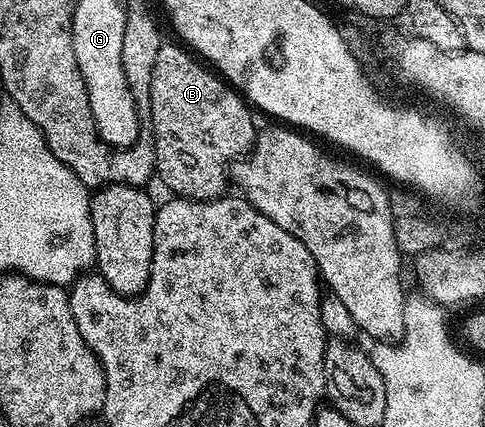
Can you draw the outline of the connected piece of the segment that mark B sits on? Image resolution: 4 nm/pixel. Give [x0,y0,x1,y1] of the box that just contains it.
[148,44,255,201]

